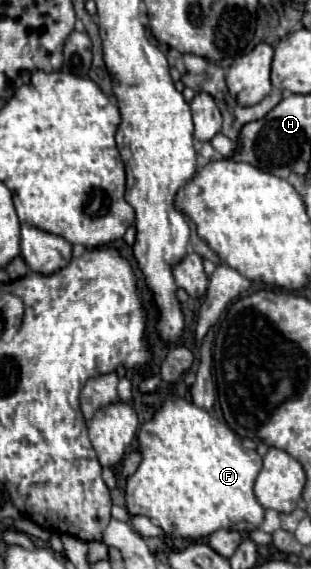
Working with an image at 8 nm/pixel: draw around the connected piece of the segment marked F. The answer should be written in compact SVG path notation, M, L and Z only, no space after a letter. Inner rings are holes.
M168 397L138 431L142 461L126 483L130 515L144 515L166 535L190 541L206 539L218 529L254 531L264 521L264 509L254 497L254 479L262 457L242 447L240 437L204 409L182 397Z

